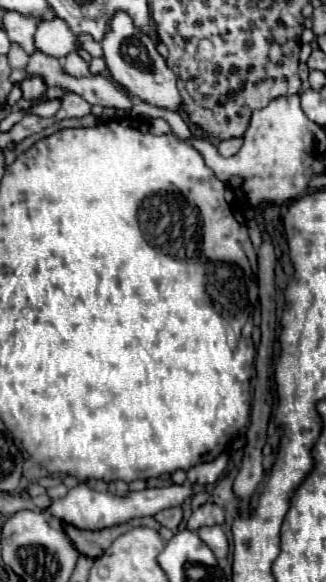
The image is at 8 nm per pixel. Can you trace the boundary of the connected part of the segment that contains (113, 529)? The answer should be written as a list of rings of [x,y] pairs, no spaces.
[[[135,519],[135,521],[127,521],[127,523],[119,523],[119,525],[111,525],[111,527],[105,527],[105,529],[99,529],[99,531],[85,531],[85,529],[77,529],[69,523],[63,523],[65,527],[65,533],[69,537],[69,541],[77,547],[79,553],[83,553],[85,557],[89,559],[95,559],[95,557],[101,557],[107,547],[125,531],[129,531],[131,527],[137,527],[139,523],[145,523],[141,519]]]

